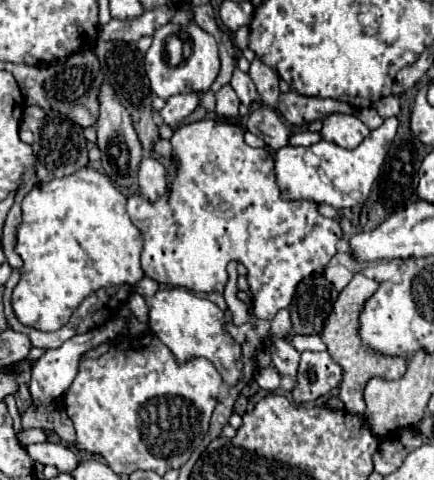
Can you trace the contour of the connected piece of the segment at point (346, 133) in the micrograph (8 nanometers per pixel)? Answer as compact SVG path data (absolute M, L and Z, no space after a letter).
M342 113L328 115L320 131L324 141L336 143L344 149L358 147L368 133L370 129L356 115L342 115Z

